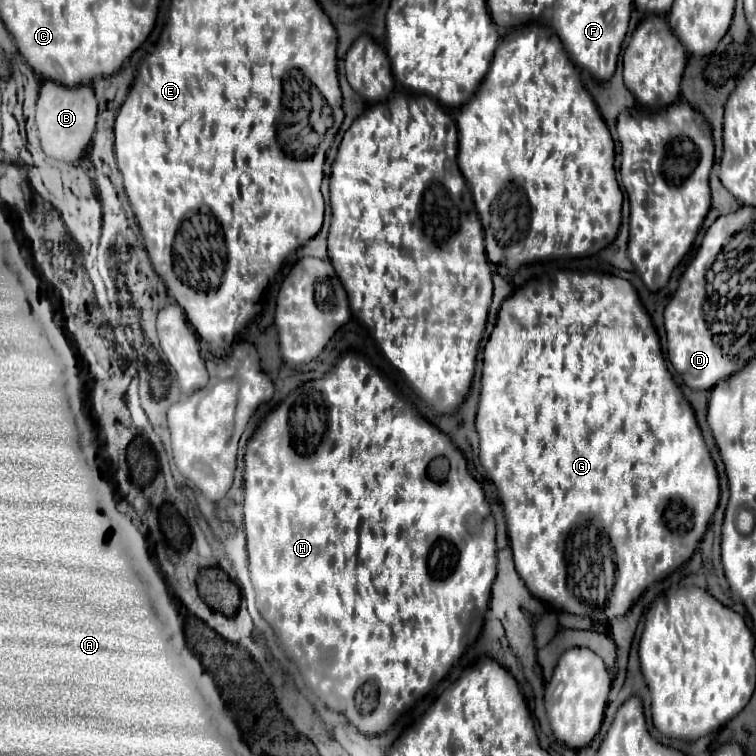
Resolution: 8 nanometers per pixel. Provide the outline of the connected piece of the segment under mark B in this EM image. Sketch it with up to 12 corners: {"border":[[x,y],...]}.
{"border":[[43,82],[41,148],[81,160],[97,124],[91,86]]}

